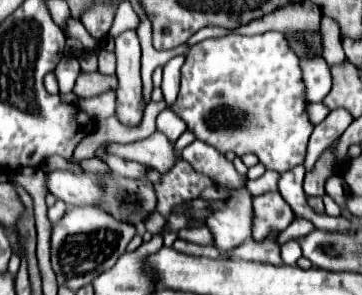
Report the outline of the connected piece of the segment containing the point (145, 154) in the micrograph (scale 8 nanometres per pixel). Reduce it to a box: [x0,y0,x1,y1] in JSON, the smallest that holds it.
[107,131,175,173]

